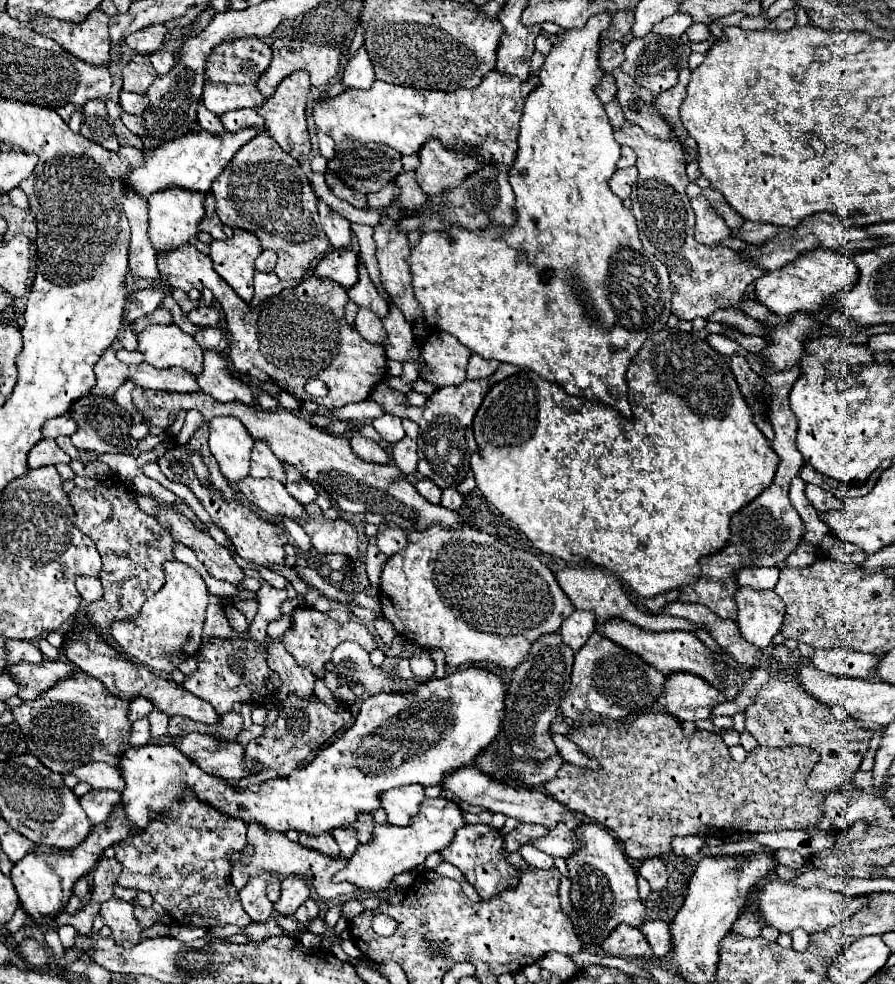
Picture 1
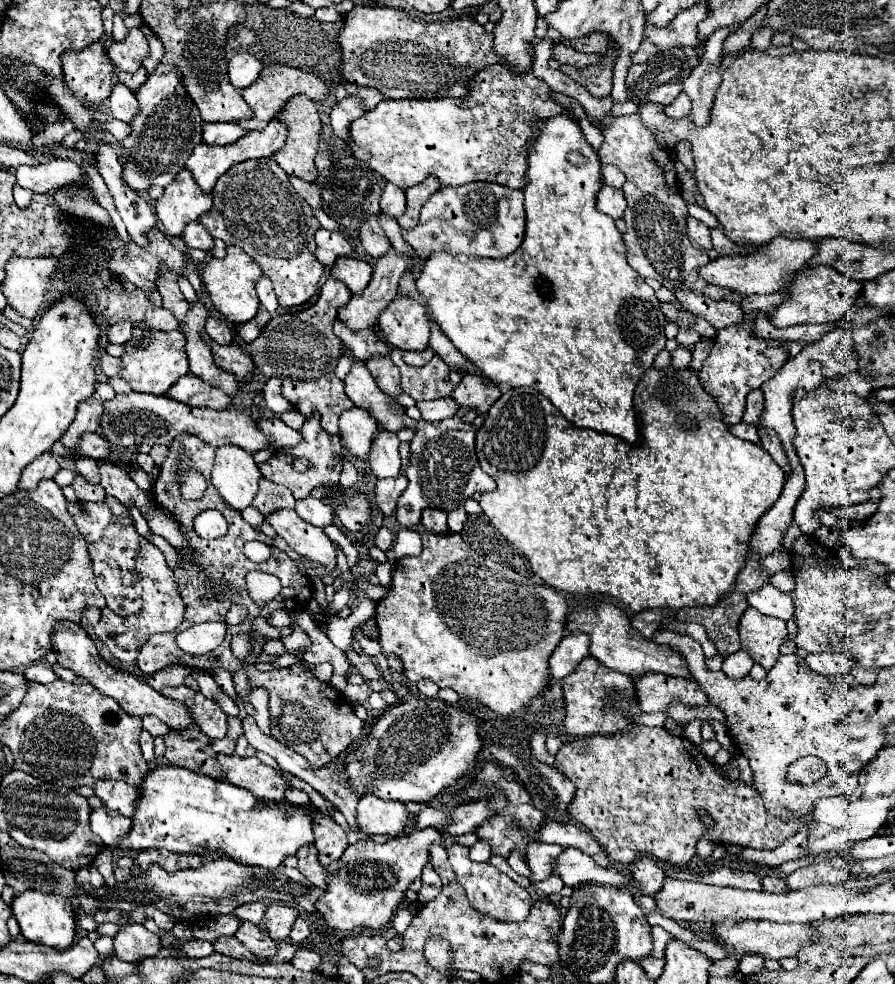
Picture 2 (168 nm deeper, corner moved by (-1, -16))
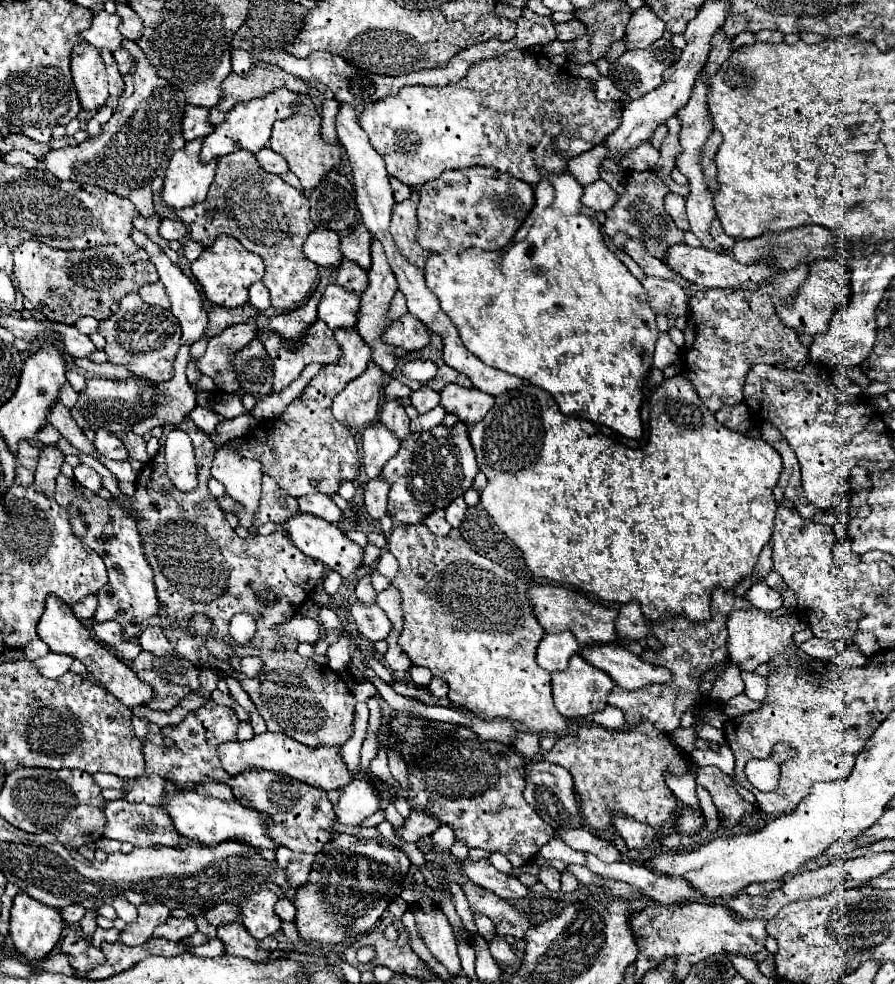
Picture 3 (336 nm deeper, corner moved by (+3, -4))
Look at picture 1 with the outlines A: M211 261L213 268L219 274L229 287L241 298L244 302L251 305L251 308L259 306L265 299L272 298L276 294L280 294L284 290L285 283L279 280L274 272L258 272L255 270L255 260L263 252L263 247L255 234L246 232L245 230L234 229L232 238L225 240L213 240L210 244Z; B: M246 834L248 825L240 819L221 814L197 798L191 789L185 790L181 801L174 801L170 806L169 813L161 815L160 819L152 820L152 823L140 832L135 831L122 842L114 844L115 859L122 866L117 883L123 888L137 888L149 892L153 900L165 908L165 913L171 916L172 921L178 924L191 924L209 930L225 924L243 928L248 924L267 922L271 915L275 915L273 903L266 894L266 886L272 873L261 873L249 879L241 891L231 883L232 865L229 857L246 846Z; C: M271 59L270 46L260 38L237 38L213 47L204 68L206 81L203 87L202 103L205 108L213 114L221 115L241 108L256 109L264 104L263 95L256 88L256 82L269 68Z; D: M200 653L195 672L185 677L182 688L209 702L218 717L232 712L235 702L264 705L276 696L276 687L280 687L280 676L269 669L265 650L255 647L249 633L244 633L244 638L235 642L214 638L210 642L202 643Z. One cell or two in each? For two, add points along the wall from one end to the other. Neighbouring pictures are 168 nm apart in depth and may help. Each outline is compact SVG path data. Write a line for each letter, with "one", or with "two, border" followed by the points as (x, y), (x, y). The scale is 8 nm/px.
A: two, border (255, 270), (253, 275), (253, 296), (250, 303)
B: two, border (238, 891), (238, 898), (242, 909), (252, 922)
C: two, border (206, 81), (226, 84), (250, 83), (255, 85)
D: one

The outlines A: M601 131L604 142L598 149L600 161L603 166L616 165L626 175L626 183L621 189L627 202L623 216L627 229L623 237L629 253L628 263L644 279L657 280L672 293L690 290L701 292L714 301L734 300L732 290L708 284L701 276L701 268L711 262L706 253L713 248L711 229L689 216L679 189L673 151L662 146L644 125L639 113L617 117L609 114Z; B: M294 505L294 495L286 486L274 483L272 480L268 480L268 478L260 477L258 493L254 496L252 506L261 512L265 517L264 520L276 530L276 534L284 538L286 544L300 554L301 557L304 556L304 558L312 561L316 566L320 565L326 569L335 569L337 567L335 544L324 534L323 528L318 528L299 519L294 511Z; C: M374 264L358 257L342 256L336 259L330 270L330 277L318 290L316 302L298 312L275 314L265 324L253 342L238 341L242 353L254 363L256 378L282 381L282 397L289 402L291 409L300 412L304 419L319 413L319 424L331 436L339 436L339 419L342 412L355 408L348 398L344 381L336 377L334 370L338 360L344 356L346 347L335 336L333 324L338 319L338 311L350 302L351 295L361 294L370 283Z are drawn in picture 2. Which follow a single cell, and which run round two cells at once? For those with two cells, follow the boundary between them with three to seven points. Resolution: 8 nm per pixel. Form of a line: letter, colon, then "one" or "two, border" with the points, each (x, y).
A: two, border (688, 214), (686, 219), (688, 239), (695, 247), (705, 251)
B: two, border (293, 509), (286, 507), (278, 508), (265, 517)
C: two, border (329, 278), (340, 280), (351, 294)

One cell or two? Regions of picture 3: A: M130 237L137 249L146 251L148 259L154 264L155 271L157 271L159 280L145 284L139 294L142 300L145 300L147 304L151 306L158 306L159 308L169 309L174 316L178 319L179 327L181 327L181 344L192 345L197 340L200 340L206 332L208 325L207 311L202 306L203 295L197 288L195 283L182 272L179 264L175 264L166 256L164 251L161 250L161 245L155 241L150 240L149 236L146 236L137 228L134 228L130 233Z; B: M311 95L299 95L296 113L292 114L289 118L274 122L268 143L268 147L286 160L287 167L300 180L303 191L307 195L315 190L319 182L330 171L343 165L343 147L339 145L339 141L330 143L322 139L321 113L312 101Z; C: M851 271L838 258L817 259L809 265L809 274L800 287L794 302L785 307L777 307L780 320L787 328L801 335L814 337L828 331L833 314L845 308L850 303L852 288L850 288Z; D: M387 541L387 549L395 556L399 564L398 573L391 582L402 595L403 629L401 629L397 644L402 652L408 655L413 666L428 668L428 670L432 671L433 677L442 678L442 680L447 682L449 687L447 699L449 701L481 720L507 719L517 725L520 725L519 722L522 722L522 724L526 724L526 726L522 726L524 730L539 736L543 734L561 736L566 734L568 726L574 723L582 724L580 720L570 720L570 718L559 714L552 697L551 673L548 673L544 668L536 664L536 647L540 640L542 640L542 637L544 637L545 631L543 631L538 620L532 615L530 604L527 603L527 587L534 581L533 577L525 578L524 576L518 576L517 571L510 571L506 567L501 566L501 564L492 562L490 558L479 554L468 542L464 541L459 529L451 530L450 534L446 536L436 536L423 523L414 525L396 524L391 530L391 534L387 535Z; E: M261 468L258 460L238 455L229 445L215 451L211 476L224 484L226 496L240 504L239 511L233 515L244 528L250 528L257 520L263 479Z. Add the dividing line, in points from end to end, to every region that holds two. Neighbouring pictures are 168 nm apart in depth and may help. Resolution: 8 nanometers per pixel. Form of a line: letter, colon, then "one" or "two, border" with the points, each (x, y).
A: two, border (159, 279), (169, 299), (169, 308)
B: one
C: one
D: one
E: one

